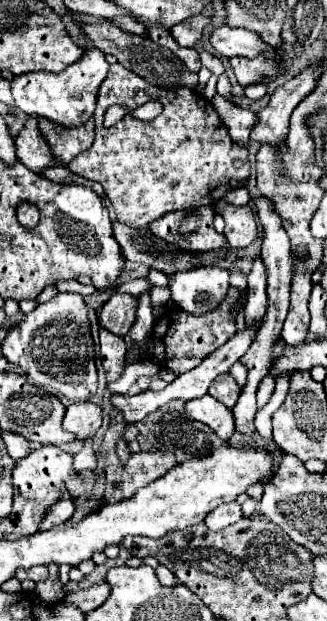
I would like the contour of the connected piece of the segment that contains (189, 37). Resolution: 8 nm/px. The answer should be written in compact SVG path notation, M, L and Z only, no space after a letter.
M191 16L187 18L183 24L175 24L175 28L171 28L171 36L175 38L175 42L179 46L187 46L193 48L195 42L201 38L201 28L209 24L209 18L205 16Z

